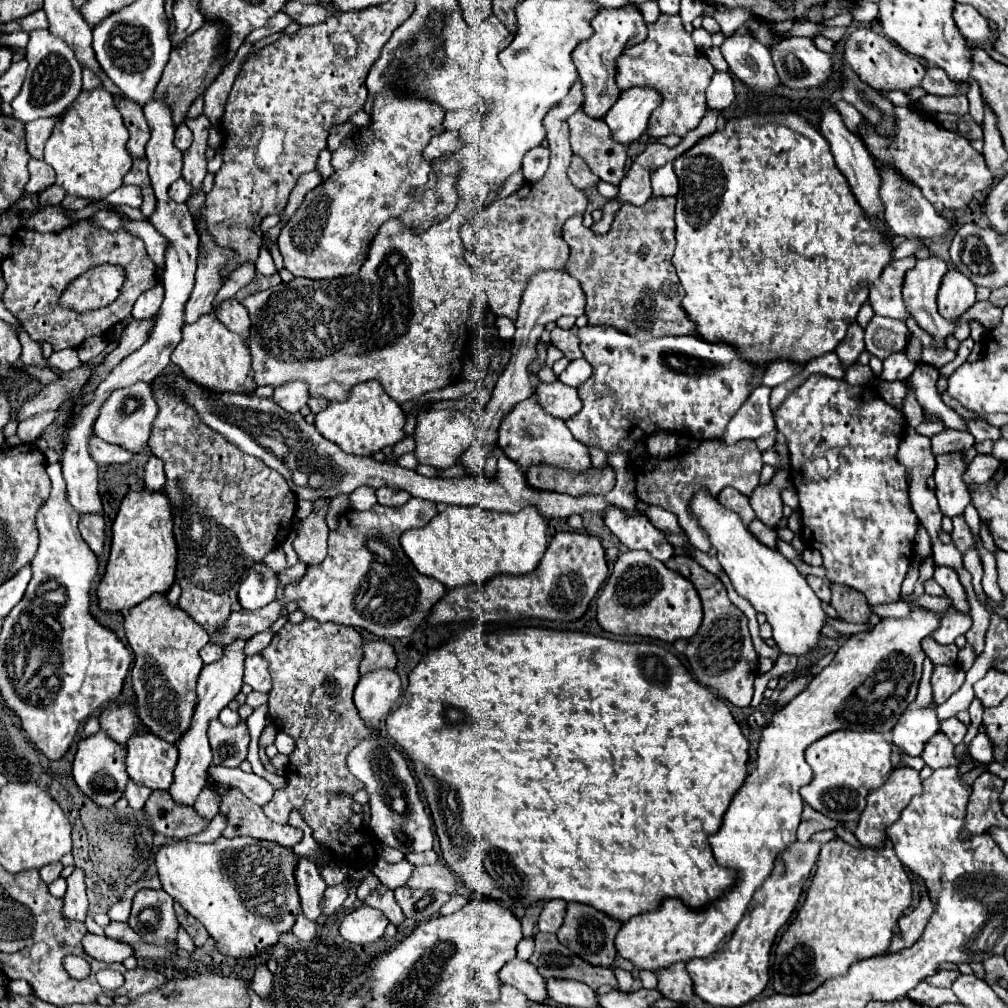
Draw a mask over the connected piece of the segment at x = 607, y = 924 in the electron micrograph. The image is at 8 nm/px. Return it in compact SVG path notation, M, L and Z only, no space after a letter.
M570 902L566 908L566 920L560 928L560 932L556 932L560 944L572 948L578 956L584 956L584 960L588 960L590 964L600 964L600 966L610 966L616 958L616 946L614 946L614 936L620 930L620 920L610 918L604 912L596 912L596 908L588 906L588 904L576 904Z

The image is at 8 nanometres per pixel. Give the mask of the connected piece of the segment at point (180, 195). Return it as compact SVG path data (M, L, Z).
M180 178L176 184L172 184L172 188L168 190L168 194L170 194L172 200L176 200L176 202L186 202L188 196L190 196L190 190L192 190L192 188L188 188L188 182L184 182L184 178Z

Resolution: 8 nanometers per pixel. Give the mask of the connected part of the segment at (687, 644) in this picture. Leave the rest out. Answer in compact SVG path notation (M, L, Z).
M690 554L672 556L666 562L666 566L684 574L684 578L688 578L694 584L704 606L704 620L696 636L688 640L686 638L676 640L674 648L688 658L692 674L700 684L716 688L726 700L730 700L732 704L740 708L748 706L752 702L754 678L758 674L758 654L754 652L754 646L752 646L746 614L730 602L720 578L710 574L706 568L702 568Z

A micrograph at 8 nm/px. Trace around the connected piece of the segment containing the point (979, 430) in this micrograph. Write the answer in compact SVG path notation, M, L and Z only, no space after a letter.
M974 418L974 420L964 420L966 428L970 434L974 434L978 440L998 440L1000 438L1000 428L988 424L982 418Z

